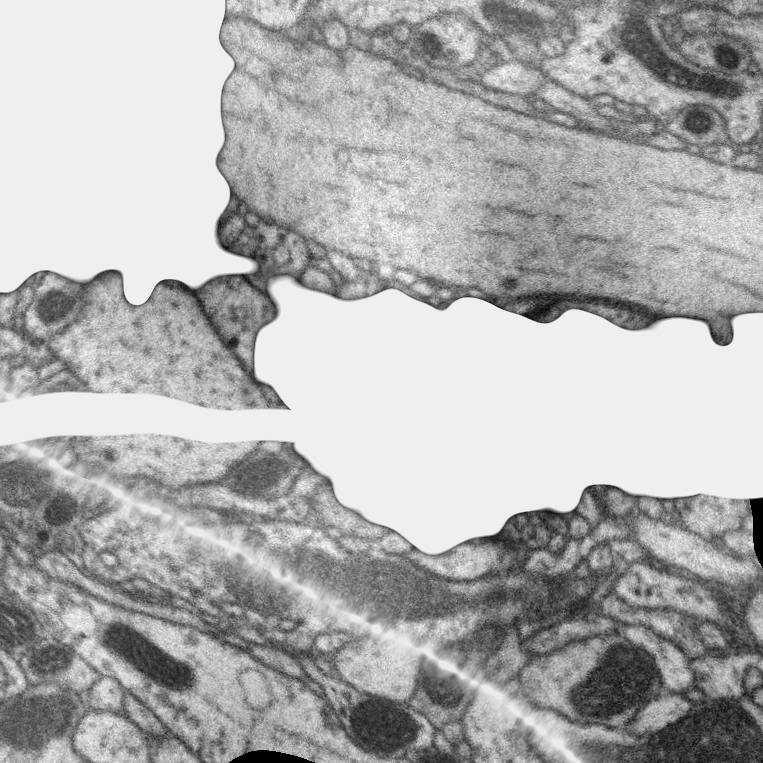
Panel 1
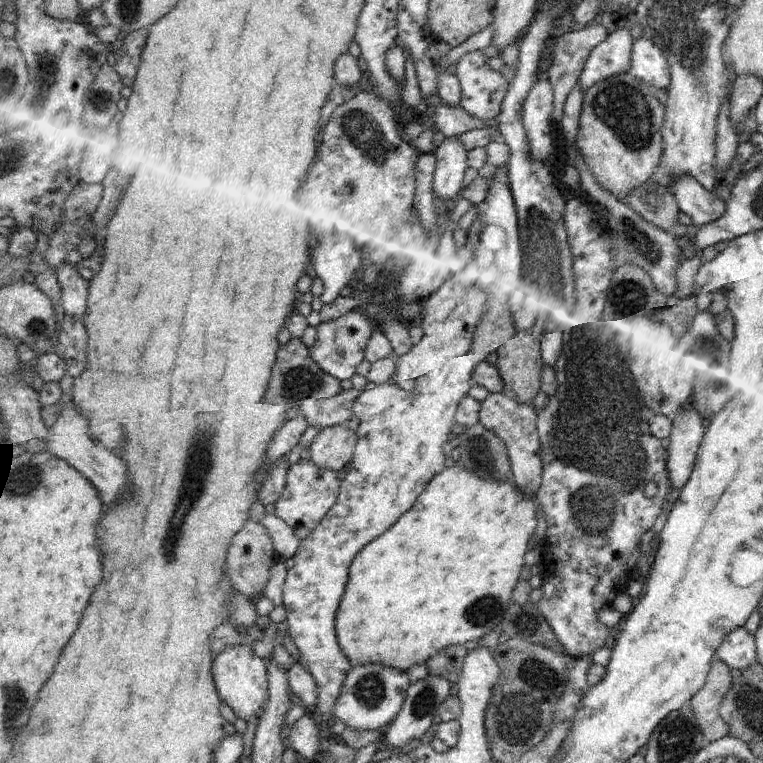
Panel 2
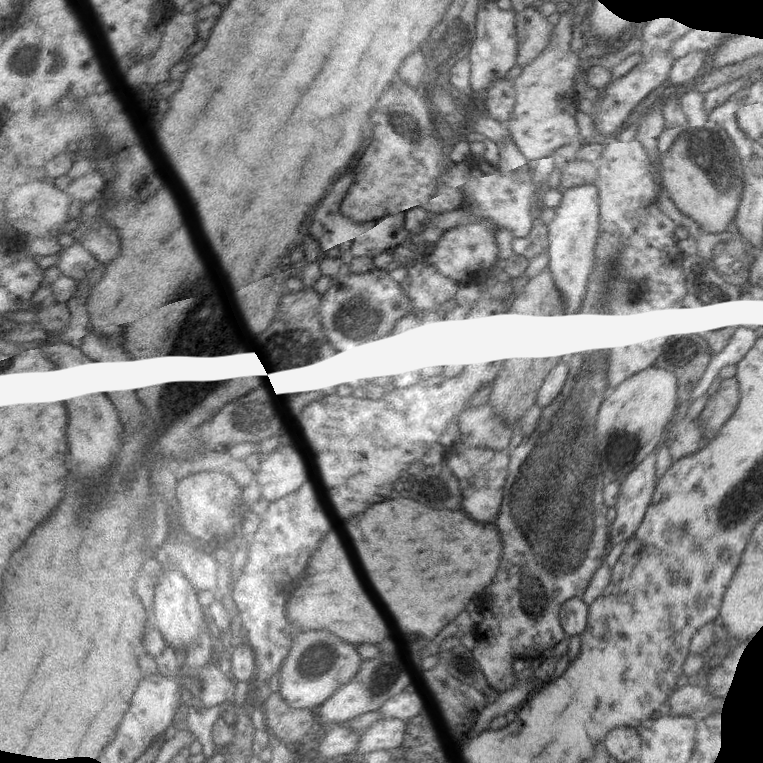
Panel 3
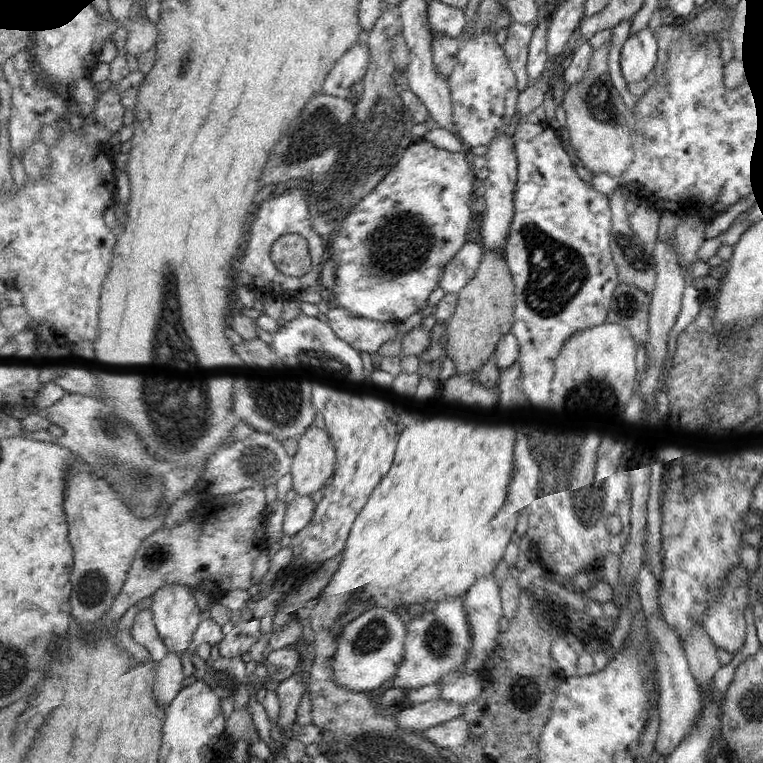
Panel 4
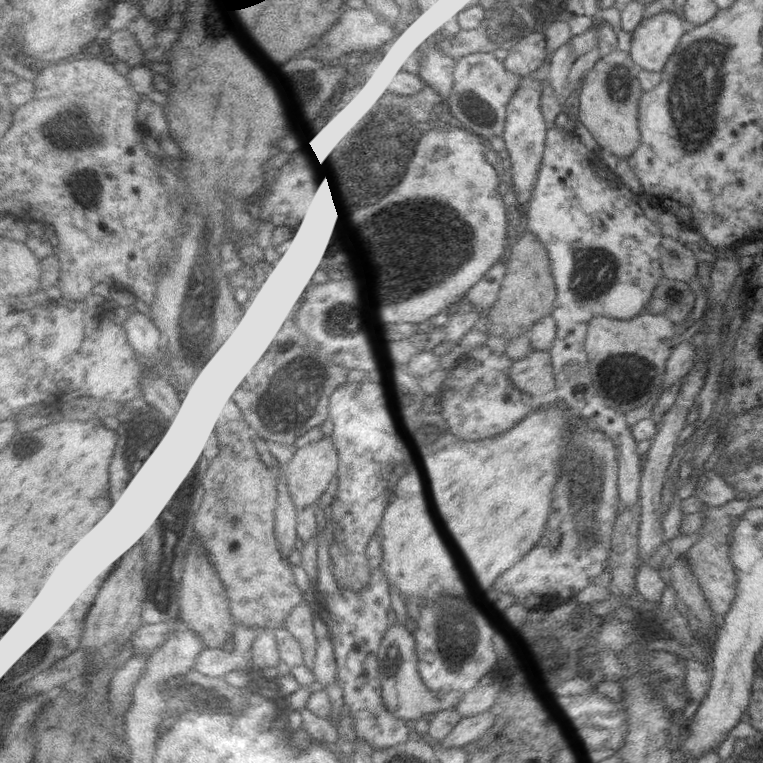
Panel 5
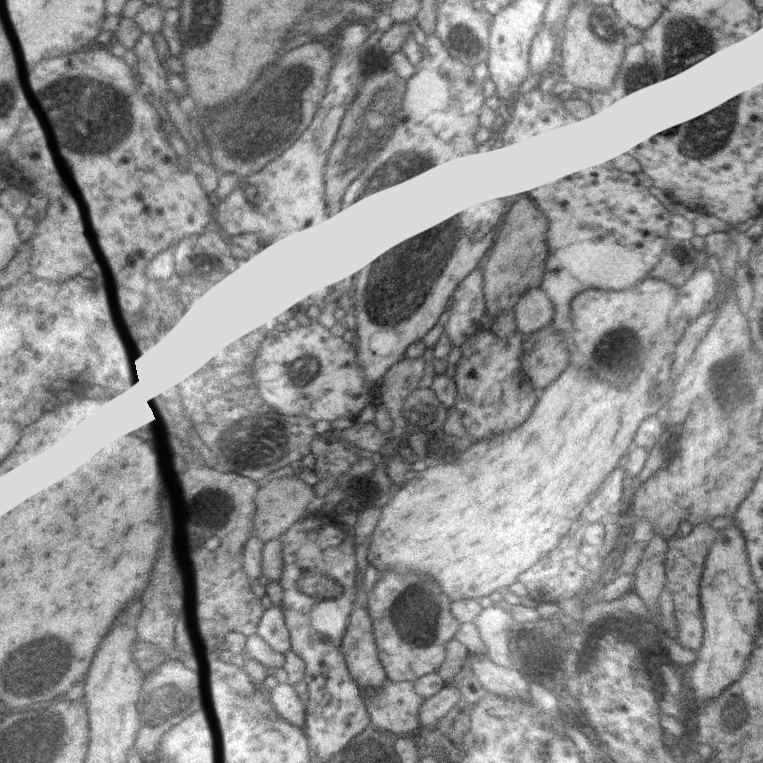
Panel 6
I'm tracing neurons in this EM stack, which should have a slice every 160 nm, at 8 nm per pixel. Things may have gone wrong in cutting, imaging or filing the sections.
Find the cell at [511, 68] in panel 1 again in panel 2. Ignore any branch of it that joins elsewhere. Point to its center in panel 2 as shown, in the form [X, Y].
[75, 290]

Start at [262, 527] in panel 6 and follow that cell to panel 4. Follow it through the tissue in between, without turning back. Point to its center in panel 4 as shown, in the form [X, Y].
[317, 460]

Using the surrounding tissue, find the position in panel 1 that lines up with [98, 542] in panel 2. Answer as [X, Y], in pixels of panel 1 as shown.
[230, 27]

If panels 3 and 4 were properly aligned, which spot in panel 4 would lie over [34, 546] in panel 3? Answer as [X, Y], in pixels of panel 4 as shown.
[49, 617]

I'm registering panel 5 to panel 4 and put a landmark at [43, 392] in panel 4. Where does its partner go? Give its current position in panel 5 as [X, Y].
[88, 378]

